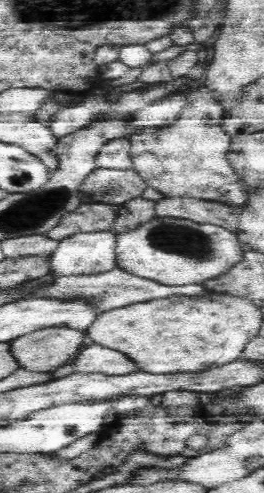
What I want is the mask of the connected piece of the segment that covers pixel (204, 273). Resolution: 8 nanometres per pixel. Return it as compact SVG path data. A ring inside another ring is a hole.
M156 215L115 236L116 268L162 285L185 286L226 273L239 262L244 248L236 232L213 223L199 223L175 215Z

